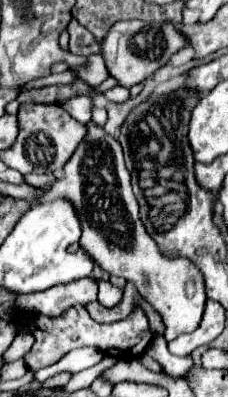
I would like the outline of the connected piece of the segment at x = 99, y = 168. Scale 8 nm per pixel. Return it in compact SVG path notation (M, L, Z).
M88 121L86 129L86 137L64 167L64 177L40 199L40 203L56 197L72 199L82 223L80 247L84 247L84 251L88 251L104 271L124 277L136 285L140 295L144 295L144 299L148 299L148 303L152 303L152 307L162 315L165 325L163 337L167 342L182 333L193 332L200 324L206 305L202 271L192 261L184 257L166 257L158 249L140 223L138 203L132 193L120 143L94 121Z

